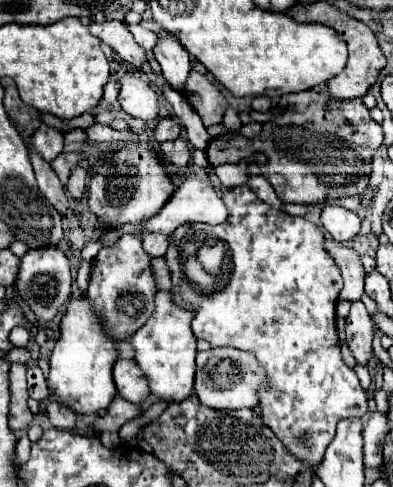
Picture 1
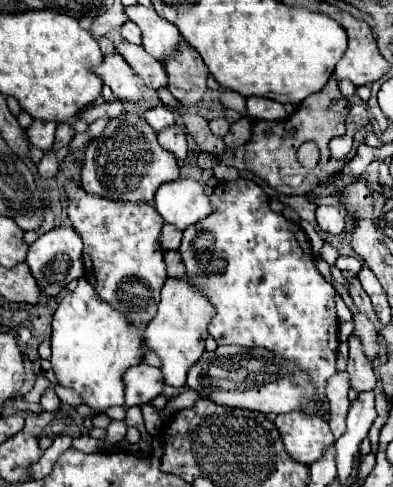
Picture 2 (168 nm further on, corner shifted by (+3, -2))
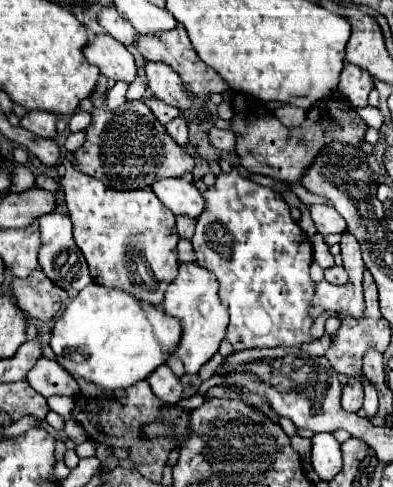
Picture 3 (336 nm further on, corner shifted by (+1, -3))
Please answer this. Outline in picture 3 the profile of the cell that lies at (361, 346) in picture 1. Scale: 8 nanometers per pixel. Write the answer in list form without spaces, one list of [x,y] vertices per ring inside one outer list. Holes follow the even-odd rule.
[[[349,378],[349,384],[343,388],[343,396],[341,396],[341,406],[347,412],[359,412],[363,404],[363,386],[361,386],[361,378]]]

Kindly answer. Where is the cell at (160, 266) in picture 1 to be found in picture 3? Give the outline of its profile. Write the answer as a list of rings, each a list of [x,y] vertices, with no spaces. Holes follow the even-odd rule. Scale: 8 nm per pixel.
[[[179,240],[179,262],[193,262],[195,260],[195,252],[193,252],[193,246],[189,240]]]

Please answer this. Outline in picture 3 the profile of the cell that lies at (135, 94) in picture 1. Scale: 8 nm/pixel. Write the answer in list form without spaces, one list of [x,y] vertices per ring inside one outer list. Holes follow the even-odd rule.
[[[99,34],[83,48],[83,54],[89,64],[99,66],[101,74],[113,80],[133,82],[137,76],[137,66],[131,52],[109,34]]]

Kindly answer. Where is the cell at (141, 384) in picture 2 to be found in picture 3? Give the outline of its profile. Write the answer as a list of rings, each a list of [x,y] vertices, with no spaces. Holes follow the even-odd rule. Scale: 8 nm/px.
[[[159,366],[149,378],[147,382],[151,384],[153,394],[163,400],[165,404],[177,404],[183,398],[183,386],[181,380],[171,372],[169,366]]]

